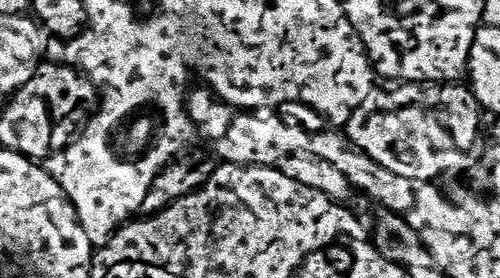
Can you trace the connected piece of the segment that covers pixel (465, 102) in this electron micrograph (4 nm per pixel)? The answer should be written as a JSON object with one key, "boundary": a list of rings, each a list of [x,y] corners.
{"boundary":[[[449,82],[447,84],[418,84],[418,90],[424,89],[422,100],[410,102],[406,106],[396,108],[396,112],[384,112],[378,114],[376,118],[354,118],[348,120],[346,125],[346,135],[350,143],[362,154],[374,158],[380,166],[386,166],[386,170],[394,170],[394,174],[402,174],[402,178],[414,178],[415,180],[439,181],[439,176],[444,176],[447,172],[460,172],[468,164],[468,155],[476,148],[476,143],[480,140],[480,114],[482,107],[476,100],[471,87],[460,82]]]}

